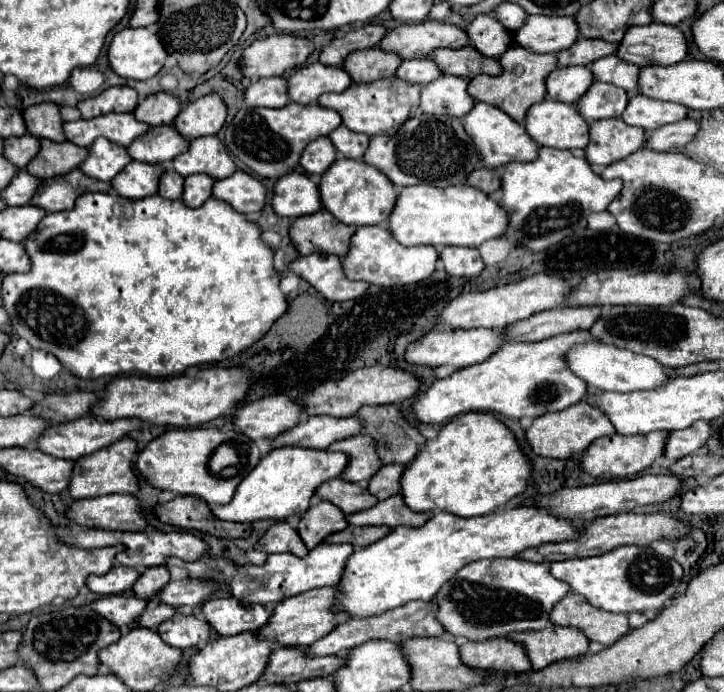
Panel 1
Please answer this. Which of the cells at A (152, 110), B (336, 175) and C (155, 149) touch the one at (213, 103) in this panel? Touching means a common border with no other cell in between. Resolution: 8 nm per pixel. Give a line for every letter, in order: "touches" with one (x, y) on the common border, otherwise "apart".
A: touches (177, 113)
B: apart
C: touches (178, 132)

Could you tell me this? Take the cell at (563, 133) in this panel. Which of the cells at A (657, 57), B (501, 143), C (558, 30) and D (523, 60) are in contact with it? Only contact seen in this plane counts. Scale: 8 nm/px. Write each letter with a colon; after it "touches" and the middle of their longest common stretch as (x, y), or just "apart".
A: apart
B: touches (530, 136)
C: apart
D: touches (529, 109)

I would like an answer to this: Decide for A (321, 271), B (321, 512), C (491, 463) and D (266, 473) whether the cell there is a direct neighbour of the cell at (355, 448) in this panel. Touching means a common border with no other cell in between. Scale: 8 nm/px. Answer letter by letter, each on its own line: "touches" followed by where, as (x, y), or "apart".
A: apart
B: apart
C: apart
D: touches (346, 455)

